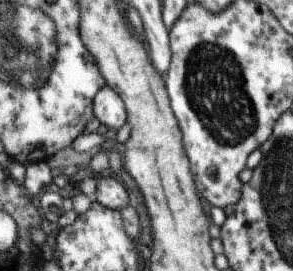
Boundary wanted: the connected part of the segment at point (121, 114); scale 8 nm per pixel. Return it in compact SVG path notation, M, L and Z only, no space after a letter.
M104 86L96 96L95 116L101 124L107 126L114 134L126 122L126 112L119 94Z

